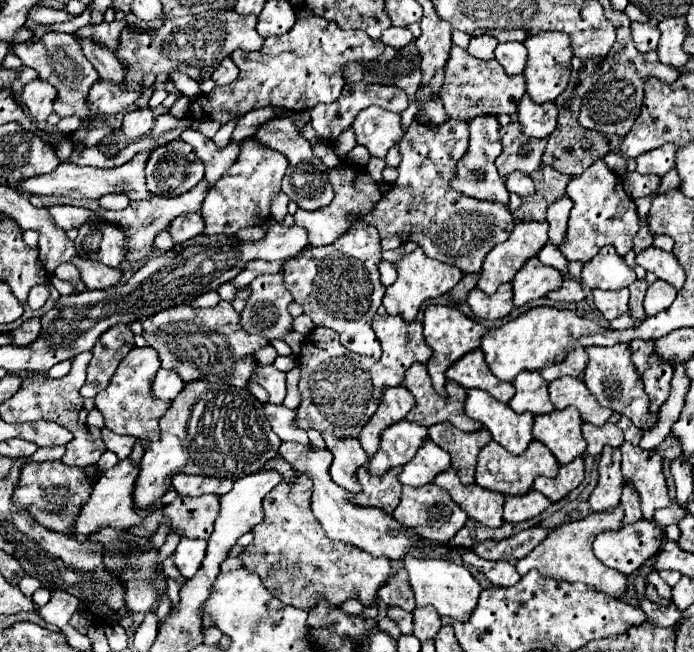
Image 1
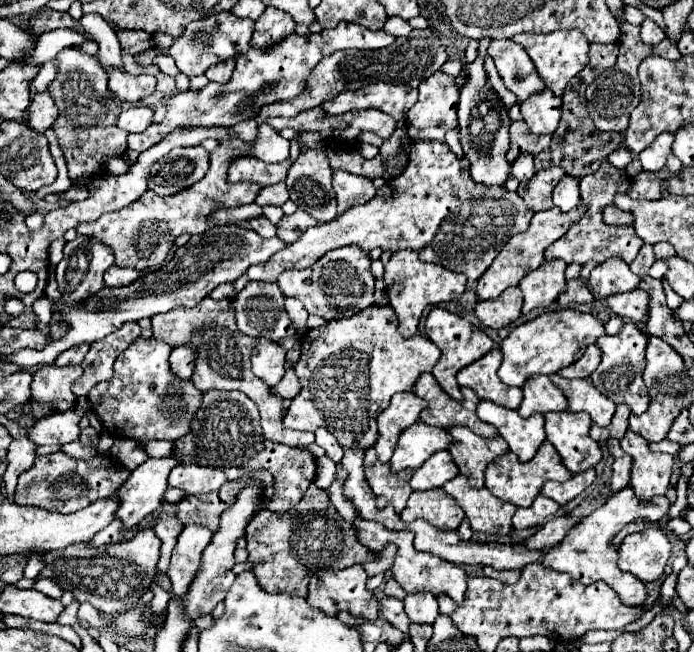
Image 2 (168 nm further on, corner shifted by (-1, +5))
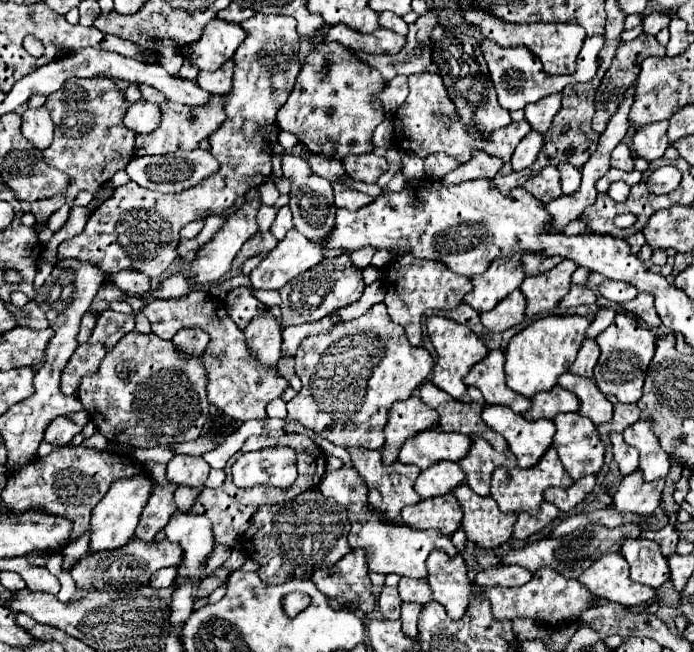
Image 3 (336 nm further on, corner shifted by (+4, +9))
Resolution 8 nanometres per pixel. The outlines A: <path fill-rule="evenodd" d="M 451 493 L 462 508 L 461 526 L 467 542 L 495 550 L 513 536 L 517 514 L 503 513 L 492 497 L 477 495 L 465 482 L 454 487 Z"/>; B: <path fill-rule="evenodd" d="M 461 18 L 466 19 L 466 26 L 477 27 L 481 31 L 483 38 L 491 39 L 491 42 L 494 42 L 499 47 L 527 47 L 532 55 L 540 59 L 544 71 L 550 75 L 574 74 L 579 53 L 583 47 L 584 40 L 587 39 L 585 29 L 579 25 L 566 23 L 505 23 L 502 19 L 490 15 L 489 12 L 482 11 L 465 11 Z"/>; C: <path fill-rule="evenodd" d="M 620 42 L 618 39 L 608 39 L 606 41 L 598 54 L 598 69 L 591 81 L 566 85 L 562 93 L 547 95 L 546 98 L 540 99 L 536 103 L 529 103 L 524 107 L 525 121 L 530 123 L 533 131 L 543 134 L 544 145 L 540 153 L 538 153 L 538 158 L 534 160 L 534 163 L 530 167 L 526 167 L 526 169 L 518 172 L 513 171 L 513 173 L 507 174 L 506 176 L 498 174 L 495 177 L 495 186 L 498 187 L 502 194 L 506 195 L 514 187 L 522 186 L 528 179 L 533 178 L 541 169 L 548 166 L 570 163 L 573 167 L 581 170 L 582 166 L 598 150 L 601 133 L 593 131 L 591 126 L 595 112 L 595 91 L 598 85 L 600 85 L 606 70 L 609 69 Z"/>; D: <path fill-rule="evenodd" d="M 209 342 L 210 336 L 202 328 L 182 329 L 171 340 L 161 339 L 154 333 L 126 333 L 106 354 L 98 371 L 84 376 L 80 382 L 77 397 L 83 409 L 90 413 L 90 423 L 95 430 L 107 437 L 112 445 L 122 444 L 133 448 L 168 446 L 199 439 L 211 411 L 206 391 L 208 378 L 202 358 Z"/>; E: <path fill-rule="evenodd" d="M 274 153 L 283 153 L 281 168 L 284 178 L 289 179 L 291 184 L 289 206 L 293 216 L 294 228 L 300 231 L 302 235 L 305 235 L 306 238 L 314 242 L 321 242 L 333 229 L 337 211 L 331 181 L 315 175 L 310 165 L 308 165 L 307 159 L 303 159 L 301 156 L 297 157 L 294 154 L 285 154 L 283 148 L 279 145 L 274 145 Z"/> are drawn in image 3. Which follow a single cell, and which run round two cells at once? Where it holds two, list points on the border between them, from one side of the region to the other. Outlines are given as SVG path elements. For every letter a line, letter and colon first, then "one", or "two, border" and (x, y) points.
A: one
B: one
C: two, border (561, 93), (559, 109), (551, 120), (545, 134)
D: two, border (171, 339), (176, 350), (184, 357), (187, 358), (191, 355), (201, 357)
E: one

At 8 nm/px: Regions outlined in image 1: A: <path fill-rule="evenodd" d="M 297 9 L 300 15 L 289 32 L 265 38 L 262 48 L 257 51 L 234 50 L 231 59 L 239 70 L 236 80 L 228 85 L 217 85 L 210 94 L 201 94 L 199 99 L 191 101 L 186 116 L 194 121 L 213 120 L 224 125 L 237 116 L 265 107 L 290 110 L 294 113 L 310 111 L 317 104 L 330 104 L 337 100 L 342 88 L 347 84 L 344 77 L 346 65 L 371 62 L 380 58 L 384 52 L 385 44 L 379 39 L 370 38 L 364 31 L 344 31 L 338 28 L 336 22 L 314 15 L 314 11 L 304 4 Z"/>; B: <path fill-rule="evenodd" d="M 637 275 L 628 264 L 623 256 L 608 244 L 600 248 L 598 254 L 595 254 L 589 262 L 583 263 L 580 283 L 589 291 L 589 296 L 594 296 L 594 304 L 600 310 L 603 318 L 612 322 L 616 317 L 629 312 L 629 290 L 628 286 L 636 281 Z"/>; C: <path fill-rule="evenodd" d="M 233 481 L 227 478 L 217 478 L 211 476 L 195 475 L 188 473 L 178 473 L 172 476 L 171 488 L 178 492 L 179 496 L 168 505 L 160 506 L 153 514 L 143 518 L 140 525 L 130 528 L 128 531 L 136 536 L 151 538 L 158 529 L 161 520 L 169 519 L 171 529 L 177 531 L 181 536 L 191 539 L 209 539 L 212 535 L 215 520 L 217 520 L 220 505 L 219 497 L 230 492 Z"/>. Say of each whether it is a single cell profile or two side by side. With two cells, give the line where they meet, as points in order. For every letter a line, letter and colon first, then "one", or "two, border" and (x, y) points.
A: one
B: two, border (626, 288), (600, 289), (593, 287), (588, 290)
C: two, border (179, 495), (198, 496), (210, 493), (218, 497)

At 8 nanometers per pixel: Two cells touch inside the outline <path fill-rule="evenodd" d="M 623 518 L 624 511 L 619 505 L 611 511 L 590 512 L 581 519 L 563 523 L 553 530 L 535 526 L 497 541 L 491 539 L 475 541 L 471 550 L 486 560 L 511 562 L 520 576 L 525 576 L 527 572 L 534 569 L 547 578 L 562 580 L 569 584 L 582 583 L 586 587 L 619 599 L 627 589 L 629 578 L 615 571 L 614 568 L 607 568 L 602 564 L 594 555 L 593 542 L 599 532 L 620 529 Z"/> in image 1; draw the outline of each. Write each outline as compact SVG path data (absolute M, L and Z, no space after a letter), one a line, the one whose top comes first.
M619 505L611 511L590 512L581 519L563 523L556 529L549 530L548 536L534 548L534 551L518 560L515 568L520 576L525 576L527 572L534 569L547 578L562 580L569 584L582 583L586 587L619 599L627 589L629 578L615 571L614 568L607 568L602 564L594 555L593 542L599 532L620 529L623 525L623 518L624 511Z
M535 526L497 541L491 539L475 541L471 550L480 558L490 561L511 562L511 564L515 565L518 560L524 558L529 552L534 551L534 548L548 534L548 528Z

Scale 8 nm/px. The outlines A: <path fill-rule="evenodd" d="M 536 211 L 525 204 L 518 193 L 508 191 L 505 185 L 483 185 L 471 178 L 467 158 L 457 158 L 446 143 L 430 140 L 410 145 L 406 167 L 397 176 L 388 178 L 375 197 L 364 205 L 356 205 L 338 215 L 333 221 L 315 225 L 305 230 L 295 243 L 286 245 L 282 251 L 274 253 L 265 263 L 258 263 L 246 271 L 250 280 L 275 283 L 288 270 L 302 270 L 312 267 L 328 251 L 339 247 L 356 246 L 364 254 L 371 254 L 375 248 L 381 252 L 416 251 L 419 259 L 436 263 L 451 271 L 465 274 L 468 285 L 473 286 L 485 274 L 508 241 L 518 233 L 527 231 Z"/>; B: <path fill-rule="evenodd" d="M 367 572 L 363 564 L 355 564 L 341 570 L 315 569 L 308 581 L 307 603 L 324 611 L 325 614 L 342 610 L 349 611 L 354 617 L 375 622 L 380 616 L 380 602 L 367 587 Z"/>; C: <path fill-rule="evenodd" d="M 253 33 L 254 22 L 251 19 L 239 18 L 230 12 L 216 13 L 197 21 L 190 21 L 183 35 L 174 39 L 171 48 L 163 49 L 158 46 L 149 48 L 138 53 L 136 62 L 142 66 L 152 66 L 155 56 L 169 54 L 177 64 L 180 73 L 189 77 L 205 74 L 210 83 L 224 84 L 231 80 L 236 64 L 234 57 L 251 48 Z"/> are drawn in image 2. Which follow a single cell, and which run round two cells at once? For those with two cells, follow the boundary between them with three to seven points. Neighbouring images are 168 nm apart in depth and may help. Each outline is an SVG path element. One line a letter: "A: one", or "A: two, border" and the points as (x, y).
A: one
B: one
C: two, border (233, 58), (226, 58), (221, 62), (213, 64), (205, 73)

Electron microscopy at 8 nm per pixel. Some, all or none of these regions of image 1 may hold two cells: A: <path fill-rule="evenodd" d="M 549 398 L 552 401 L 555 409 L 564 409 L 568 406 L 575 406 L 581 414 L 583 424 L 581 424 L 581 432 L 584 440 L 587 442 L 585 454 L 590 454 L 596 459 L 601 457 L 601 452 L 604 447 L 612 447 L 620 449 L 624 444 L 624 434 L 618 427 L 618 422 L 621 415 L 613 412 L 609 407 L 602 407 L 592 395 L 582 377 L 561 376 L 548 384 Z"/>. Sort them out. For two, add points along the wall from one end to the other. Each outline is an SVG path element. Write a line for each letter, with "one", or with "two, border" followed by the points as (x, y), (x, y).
A: two, border (613, 412), (603, 423), (583, 422)

